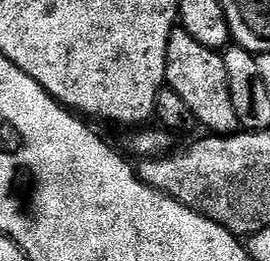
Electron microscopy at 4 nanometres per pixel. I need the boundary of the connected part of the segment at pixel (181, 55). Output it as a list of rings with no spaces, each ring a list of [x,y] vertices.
[[[175,28],[166,47],[167,88],[178,91],[183,101],[190,106],[195,124],[205,125],[212,135],[230,137],[241,132],[240,116],[234,111],[234,99],[230,99],[230,79],[226,79],[226,63],[217,50],[202,47],[198,39],[190,39],[190,35],[182,28]]]

